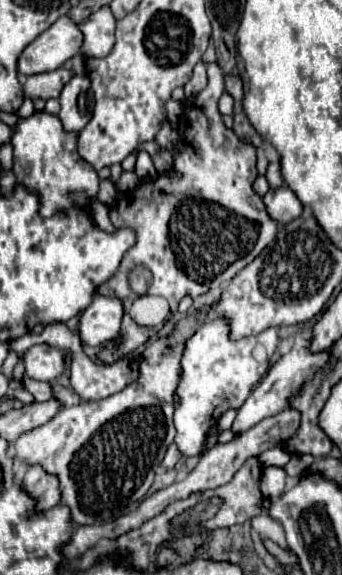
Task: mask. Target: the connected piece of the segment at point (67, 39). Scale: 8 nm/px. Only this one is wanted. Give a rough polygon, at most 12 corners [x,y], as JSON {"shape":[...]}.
{"shape":[[60,16],[30,42],[20,74],[60,68],[80,54],[82,32]]}

